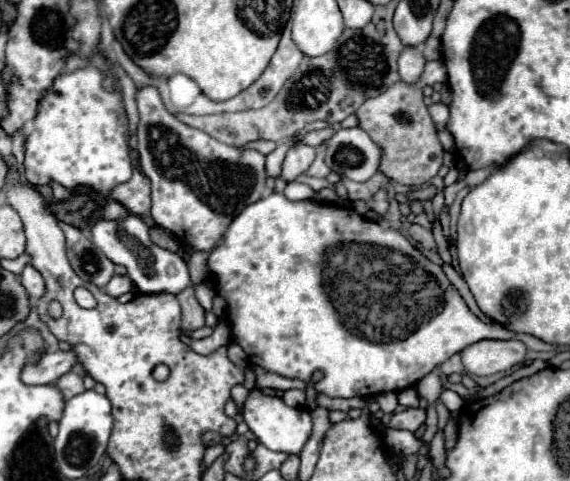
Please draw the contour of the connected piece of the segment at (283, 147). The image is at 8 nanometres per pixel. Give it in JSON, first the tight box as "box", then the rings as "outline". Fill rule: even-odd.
{"box":[265,141,289,177],"outline":[[[283,141],[283,143],[277,145],[277,149],[275,149],[273,153],[267,155],[267,163],[265,163],[267,167],[265,167],[265,171],[267,171],[269,177],[279,177],[279,173],[281,173],[281,163],[283,163],[283,159],[285,159],[287,149],[289,149],[289,145]]]}

